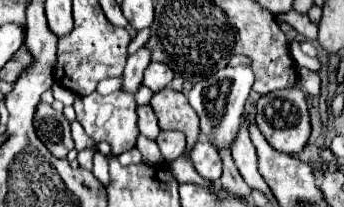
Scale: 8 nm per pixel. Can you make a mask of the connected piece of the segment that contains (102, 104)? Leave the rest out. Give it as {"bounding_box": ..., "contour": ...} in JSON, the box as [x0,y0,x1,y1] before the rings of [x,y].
{"bounding_box":[75,91,139,155],"contour":[[[115,91],[107,97],[101,97],[99,93],[87,95],[87,97],[77,97],[75,99],[75,113],[77,113],[77,121],[83,125],[85,133],[99,141],[107,141],[113,147],[115,155],[121,155],[129,149],[135,147],[137,137],[139,137],[139,129],[137,129],[137,113],[135,113],[135,99],[129,93],[123,91]]]}

